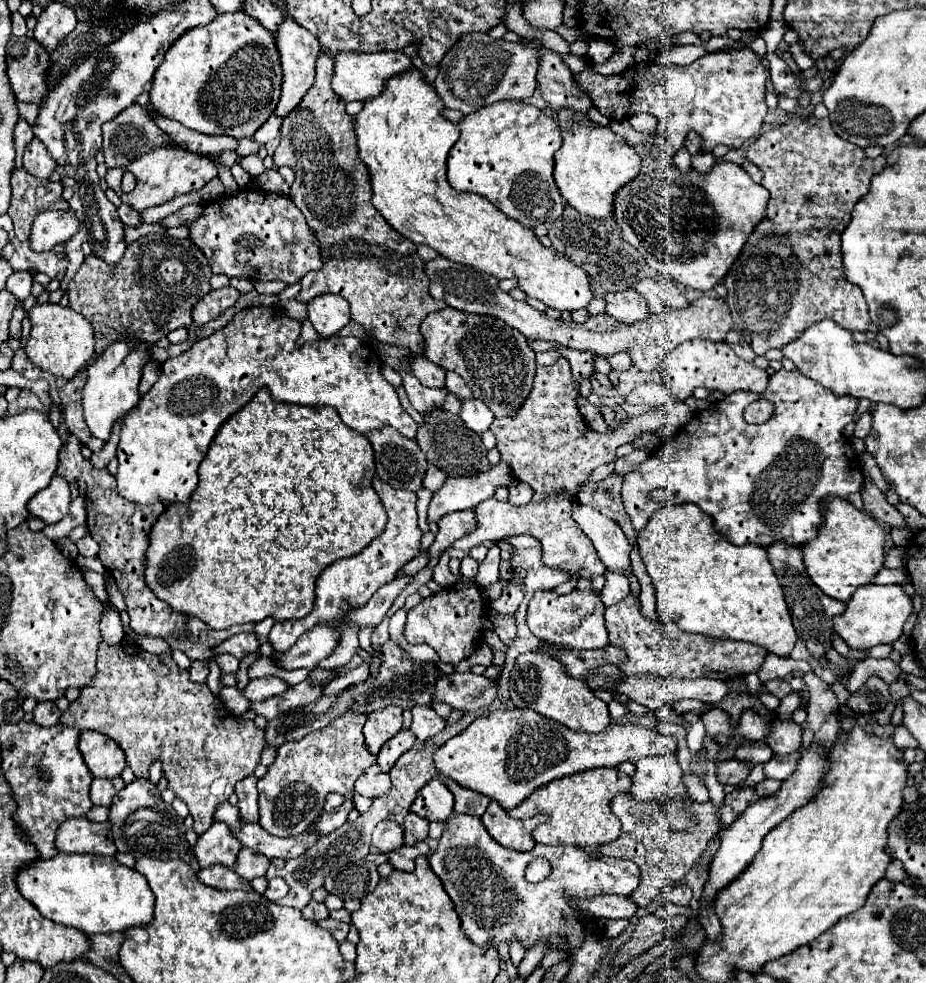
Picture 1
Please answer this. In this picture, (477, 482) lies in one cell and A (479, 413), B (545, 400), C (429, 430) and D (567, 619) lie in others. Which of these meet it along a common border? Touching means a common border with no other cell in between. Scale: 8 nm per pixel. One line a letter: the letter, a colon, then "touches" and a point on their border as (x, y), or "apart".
A: apart
B: touches (509, 467)
C: touches (470, 475)
D: apart

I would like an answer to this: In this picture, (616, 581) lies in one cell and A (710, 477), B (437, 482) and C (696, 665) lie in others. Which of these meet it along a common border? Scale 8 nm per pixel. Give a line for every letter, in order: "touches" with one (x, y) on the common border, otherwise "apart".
A: apart
B: apart
C: touches (618, 601)

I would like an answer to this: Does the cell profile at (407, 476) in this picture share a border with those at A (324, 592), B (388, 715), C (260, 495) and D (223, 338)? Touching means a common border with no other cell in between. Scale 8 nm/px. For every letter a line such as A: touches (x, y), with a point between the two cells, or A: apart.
A: touches (393, 486)
B: apart
C: touches (373, 454)
D: touches (392, 428)

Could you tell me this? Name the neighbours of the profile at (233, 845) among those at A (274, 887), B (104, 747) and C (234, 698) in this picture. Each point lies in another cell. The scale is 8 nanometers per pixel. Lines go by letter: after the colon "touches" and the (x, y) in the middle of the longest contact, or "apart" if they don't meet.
A: apart
B: apart
C: apart

